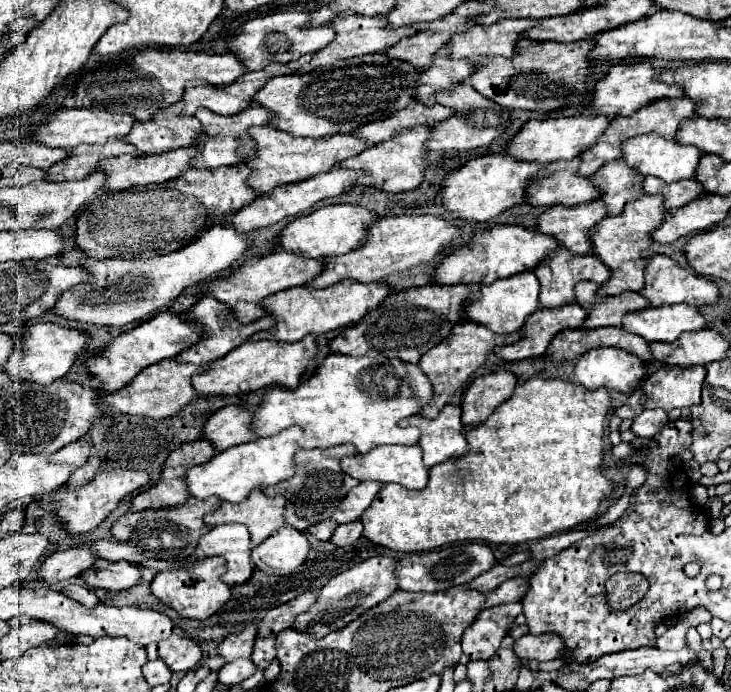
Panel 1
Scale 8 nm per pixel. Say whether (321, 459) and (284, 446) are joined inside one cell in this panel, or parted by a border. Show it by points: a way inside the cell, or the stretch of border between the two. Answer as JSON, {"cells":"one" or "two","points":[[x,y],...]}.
{"cells":"two","points":[[262,488],[264,486],[273,486],[279,484],[280,482],[288,480],[288,478],[294,476],[296,471],[295,457],[300,450]]}

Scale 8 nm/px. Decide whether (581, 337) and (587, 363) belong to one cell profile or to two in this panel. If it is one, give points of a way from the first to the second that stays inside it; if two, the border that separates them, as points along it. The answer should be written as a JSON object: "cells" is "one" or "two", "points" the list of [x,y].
{"cells":"two","points":[[575,361],[582,354],[594,348],[616,347],[632,352],[643,363],[647,363]]}

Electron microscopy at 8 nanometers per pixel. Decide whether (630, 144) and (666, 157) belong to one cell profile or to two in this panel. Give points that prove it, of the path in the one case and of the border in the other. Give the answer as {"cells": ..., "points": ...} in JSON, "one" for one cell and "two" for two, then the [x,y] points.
{"cells":"one","points":[[651,159]]}

